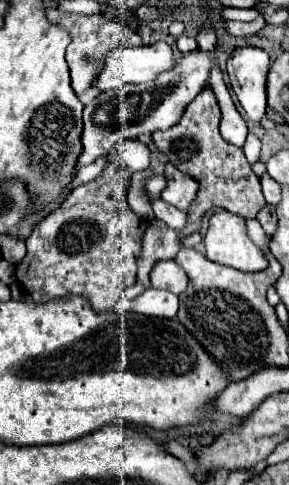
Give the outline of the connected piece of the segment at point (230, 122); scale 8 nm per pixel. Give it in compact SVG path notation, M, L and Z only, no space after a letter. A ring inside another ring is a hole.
M216 57L212 59L212 67L210 67L210 87L212 91L216 93L218 97L218 103L220 103L220 109L222 109L222 123L220 123L220 133L222 137L236 145L236 147L242 147L244 141L246 141L246 133L248 133L248 127L246 127L246 121L240 117L240 113L236 111L232 99L230 99L230 93L222 81L222 71L220 71L220 65L216 61Z

